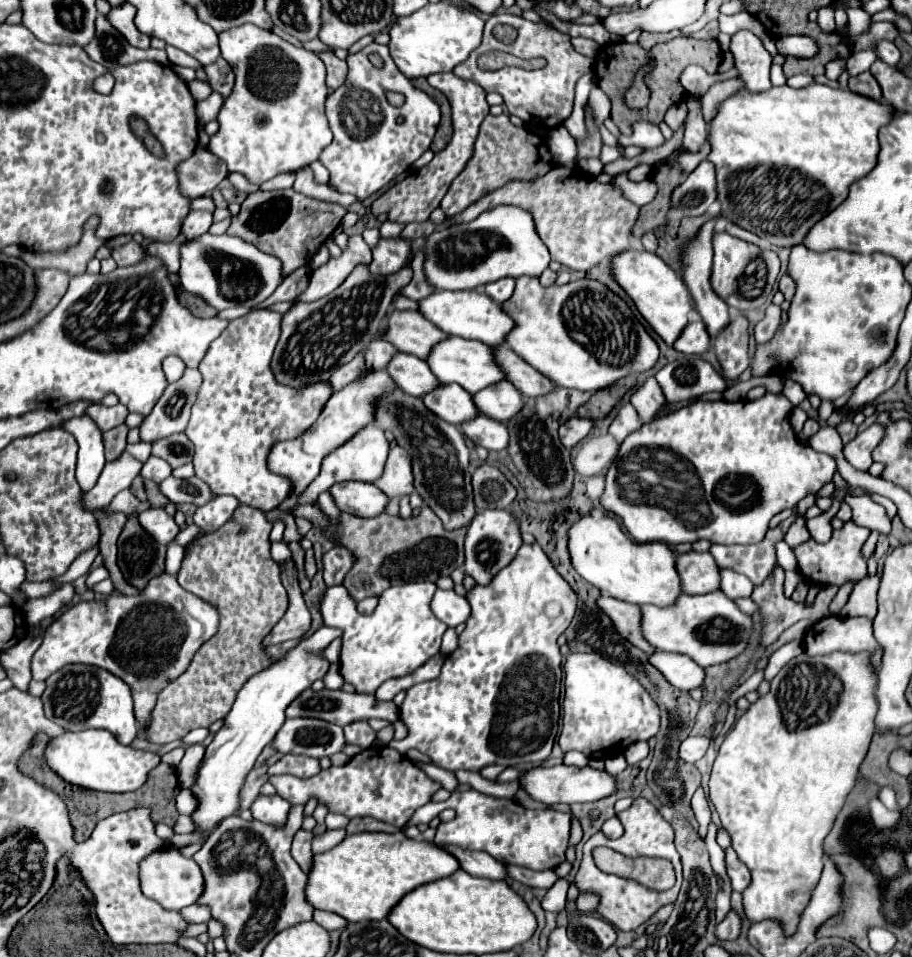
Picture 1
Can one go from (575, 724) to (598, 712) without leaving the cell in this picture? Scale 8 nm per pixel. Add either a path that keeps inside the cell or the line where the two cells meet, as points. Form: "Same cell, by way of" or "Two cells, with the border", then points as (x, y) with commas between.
Same cell, by way of (580, 703)

